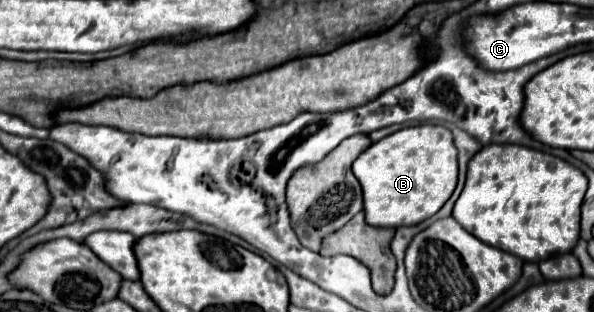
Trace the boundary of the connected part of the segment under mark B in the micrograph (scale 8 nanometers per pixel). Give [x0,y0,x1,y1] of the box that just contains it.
[352,124,458,226]

